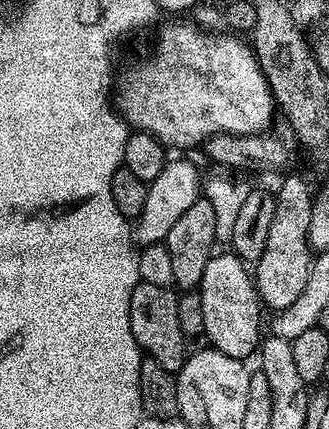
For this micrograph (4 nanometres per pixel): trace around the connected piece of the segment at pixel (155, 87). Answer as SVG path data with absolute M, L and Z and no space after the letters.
M168 23L161 29L156 39L156 52L137 67L130 68L124 79L124 88L117 95L115 92L114 103L120 118L129 128L150 133L168 149L199 148L206 139L216 134L254 135L267 132L272 111L274 115L274 100L253 48L247 42L239 43L236 40L239 38L227 34L212 35L216 33L205 33L199 26L196 27L188 23Z

